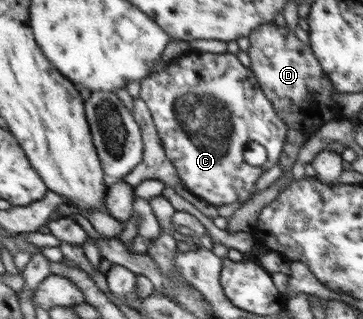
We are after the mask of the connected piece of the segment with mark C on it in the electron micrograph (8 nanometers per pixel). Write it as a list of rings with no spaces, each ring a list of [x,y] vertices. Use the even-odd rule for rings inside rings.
[[[190,52],[179,56],[174,61],[167,63],[166,66],[157,73],[152,73],[150,76],[141,80],[140,99],[142,99],[151,112],[158,136],[162,141],[163,149],[168,160],[172,162],[176,168],[178,176],[182,179],[183,186],[194,196],[198,196],[200,200],[208,202],[210,206],[230,205],[234,203],[246,202],[250,200],[250,196],[255,191],[255,186],[258,178],[266,172],[266,169],[279,164],[282,156],[283,146],[287,137],[286,123],[276,114],[269,98],[263,93],[257,78],[254,76],[252,69],[242,65],[238,56],[232,53],[215,54],[210,52]]]

